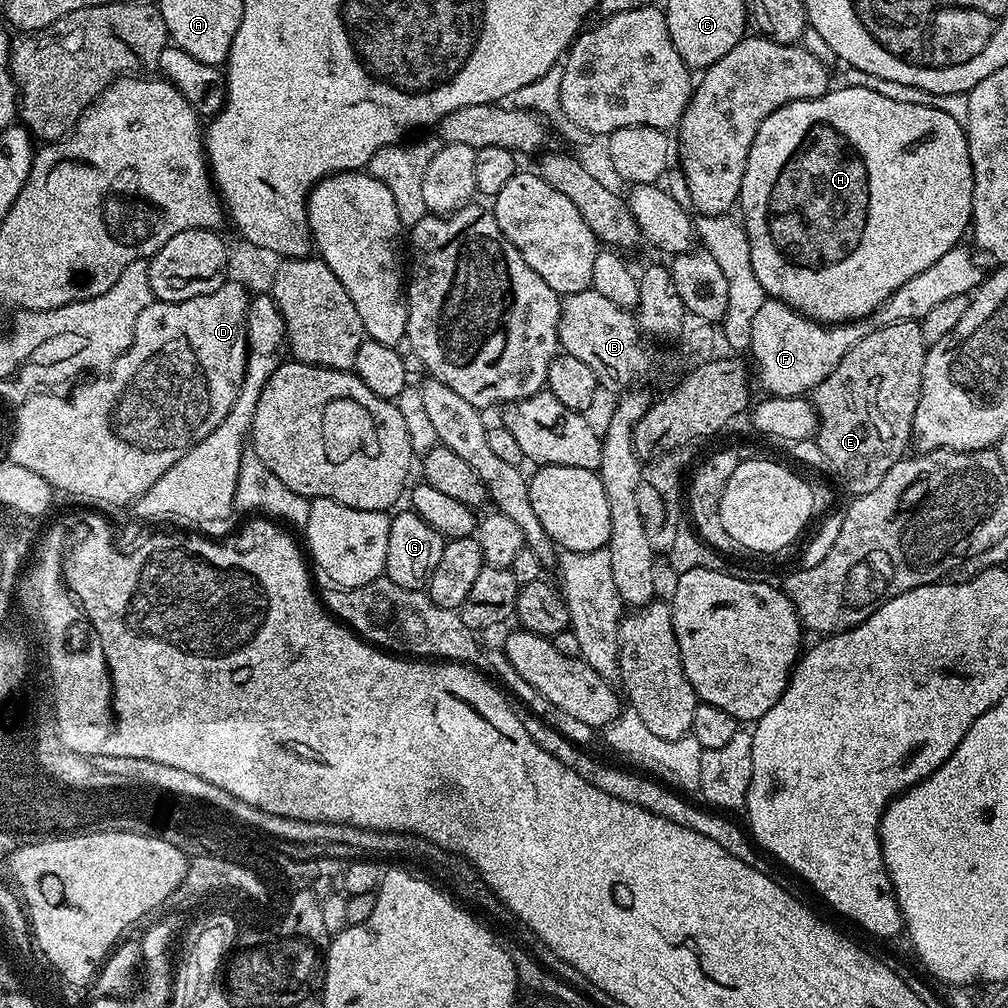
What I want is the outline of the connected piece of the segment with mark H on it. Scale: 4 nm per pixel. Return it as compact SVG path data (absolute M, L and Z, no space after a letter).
M837 86L824 96L790 102L774 110L774 114L770 114L770 118L766 118L766 122L758 126L758 134L754 134L754 146L750 146L746 174L742 178L738 208L739 211L744 211L742 223L750 242L750 262L754 266L754 278L758 278L764 293L771 299L789 304L801 316L831 326L860 322L871 317L904 282L910 282L914 274L922 274L922 270L934 266L934 262L938 262L938 258L942 258L946 250L957 247L972 222L973 194L974 178L965 125L954 122L950 114L942 114L942 110L934 110L930 106L894 102L894 98L885 98L874 90Z

